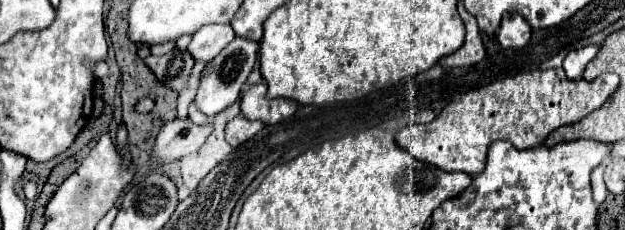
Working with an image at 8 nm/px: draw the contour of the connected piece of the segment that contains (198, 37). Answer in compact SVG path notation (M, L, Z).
M203 25L193 33L193 39L187 47L195 61L211 61L225 45L233 41L235 33L231 25Z

